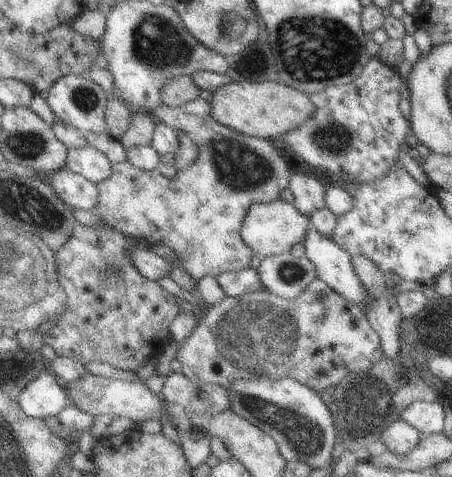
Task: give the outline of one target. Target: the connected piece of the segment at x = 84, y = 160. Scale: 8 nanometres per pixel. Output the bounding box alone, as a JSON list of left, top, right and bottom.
[66,147,112,184]

